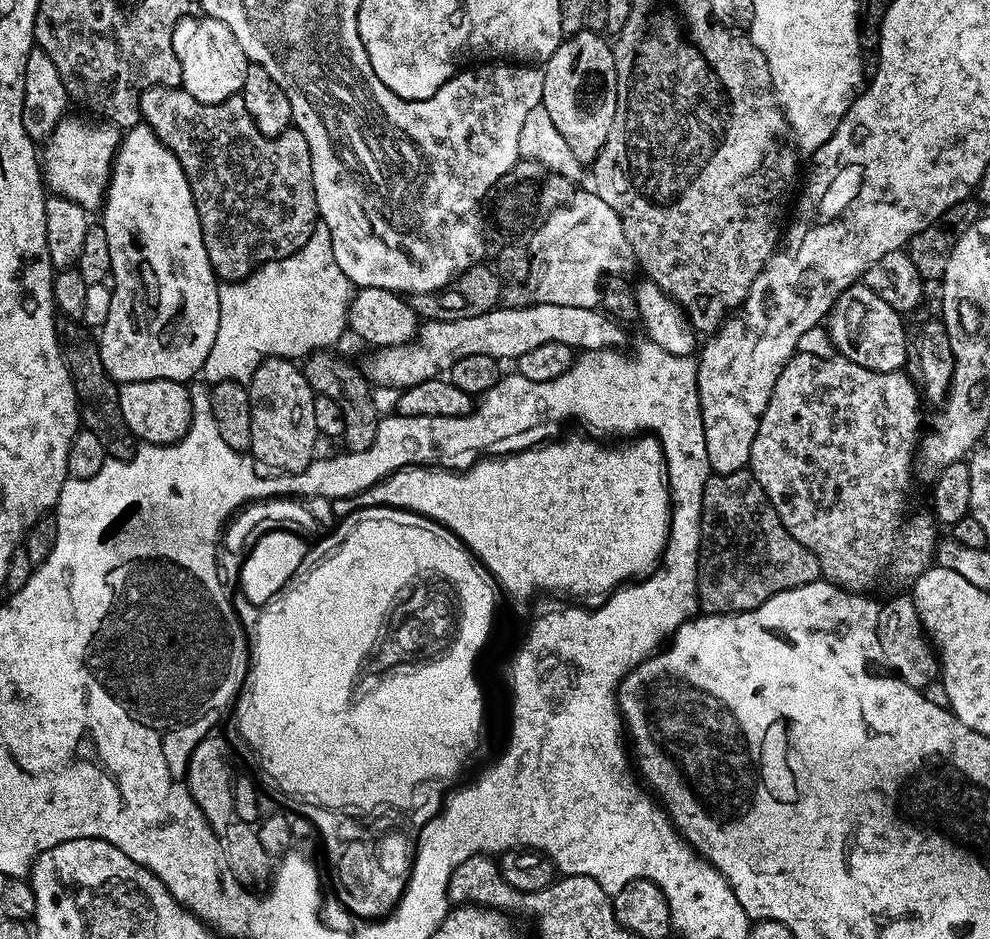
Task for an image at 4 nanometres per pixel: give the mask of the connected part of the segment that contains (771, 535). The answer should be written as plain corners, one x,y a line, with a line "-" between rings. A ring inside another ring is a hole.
751,471
713,474
704,483
695,599
705,613
749,612
774,594
821,579
818,558
782,526

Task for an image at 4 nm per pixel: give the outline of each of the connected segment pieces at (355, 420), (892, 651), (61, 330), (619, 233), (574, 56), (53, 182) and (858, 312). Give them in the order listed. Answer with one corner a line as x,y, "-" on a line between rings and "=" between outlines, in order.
332,350
309,352
303,361
302,371
313,392
326,398
334,398
334,402
338,402
342,415
346,417
346,430
342,437
342,443
345,444
343,447
349,452
361,452
374,442
374,434
378,430
381,417
372,401
374,388
369,377
361,369
360,373
350,361
343,360
334,353
=
911,595
892,596
888,601
885,599
881,603
876,633
883,663
899,676
902,682
921,690
927,688
929,684
937,683
938,656
928,639
928,633
924,631
924,624
920,621
=
67,318
57,319
56,337
64,365
76,391
76,399
83,405
80,410
83,427
102,441
109,458
132,459
136,454
138,441
130,426
126,426
126,418
122,418
119,387
116,381
108,379
106,367
102,366
99,339
81,321
=
577,191
567,204
563,204
558,210
554,210
554,214
550,214
550,218
546,218
546,222
537,232
531,233
530,236
530,278
528,279
527,291
532,291
531,299
538,304
553,304
554,306
582,306
583,308
596,308
600,302
600,290
609,276
623,276
631,273
634,268
634,257
632,255
632,247
630,242
626,242
626,230
622,230
622,222
618,218
618,214
614,214
614,210
610,210
610,206
606,206
606,202
602,202
602,198
598,198
595,191
588,192
=
585,30
561,39
558,50
554,50
542,68
542,107
550,114
554,126
558,126
562,138
566,138
570,150
585,162
595,160
602,150
606,134
610,134
610,122
614,122
618,98
616,53
604,38
601,33
=
65,115
54,126
48,140
42,144
42,179
49,193
78,202
89,214
103,205
108,182
112,179
112,165
120,150
121,129
114,124
83,120
80,116
=
853,286
836,299
836,305
827,317
826,326
828,324
832,344
836,347
833,349
839,355
858,366
866,366
866,370
898,372
910,360
908,336
904,333
904,324
900,320
903,320
901,313
878,297
874,290
865,286

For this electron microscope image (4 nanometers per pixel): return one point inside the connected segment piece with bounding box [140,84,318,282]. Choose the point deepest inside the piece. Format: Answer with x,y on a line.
254,195

